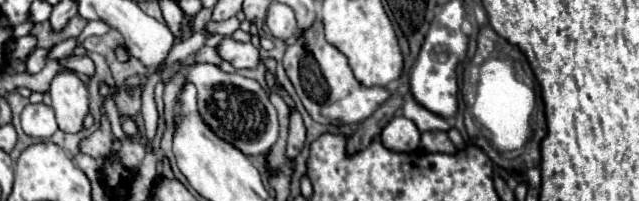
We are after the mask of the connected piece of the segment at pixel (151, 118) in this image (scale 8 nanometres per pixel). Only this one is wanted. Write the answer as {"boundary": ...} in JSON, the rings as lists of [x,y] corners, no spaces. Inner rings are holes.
{"boundary":[[[153,73],[149,77],[149,83],[143,91],[143,121],[145,121],[145,131],[147,131],[147,137],[149,137],[149,143],[153,141],[155,137],[155,129],[157,129],[157,109],[155,109],[155,103],[153,103],[153,87],[157,85],[159,81],[159,73]]]}

